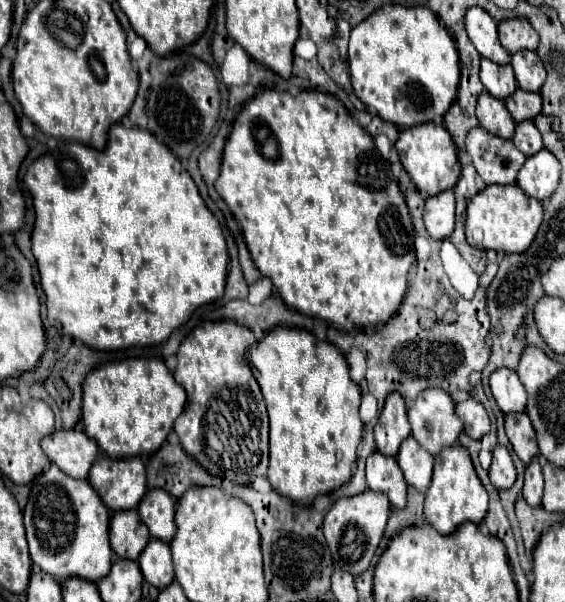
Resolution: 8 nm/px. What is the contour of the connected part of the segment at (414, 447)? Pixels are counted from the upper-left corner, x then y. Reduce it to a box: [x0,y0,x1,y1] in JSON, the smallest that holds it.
[396,436,434,492]

